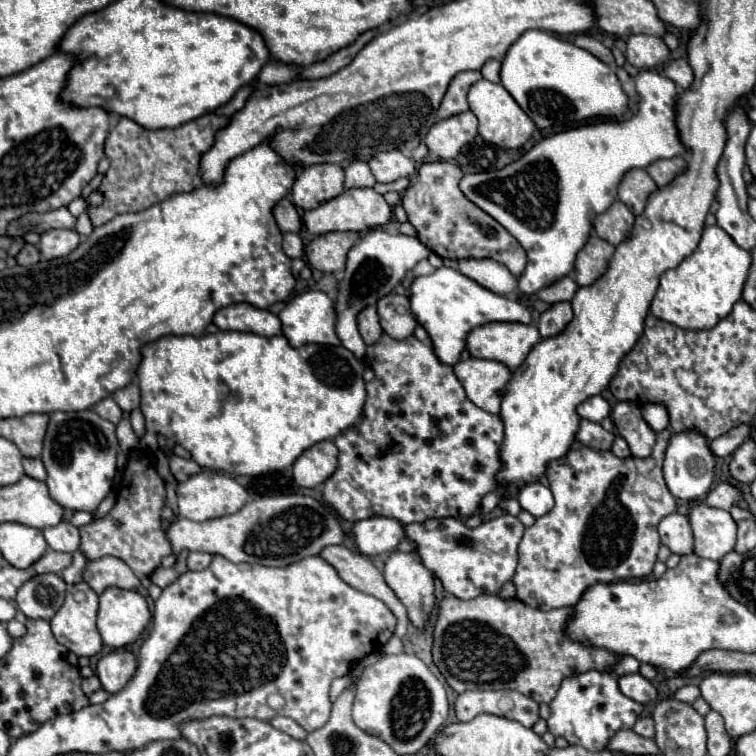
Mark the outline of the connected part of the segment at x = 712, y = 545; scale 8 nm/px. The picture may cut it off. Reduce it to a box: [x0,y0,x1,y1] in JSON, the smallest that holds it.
[688,504,736,560]

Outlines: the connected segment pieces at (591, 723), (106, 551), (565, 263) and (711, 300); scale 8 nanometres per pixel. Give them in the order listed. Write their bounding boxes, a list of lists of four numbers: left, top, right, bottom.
[[546,670,644,750],[80,452,172,578],[460,70,686,296],[650,226,750,330]]

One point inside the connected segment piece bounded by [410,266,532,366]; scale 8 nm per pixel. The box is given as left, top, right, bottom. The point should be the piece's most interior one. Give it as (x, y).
(448, 305)

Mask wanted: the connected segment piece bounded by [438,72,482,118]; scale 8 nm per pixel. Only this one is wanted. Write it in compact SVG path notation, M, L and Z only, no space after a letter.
M458 72L452 78L452 82L450 82L446 94L444 94L444 100L440 104L438 116L440 118L448 118L448 116L454 116L454 114L466 112L468 110L468 106L466 106L466 92L480 78L482 78L480 72Z

